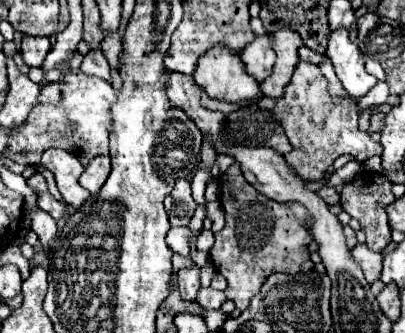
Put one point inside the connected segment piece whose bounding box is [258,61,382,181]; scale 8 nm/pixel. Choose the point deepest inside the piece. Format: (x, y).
(320, 130)

